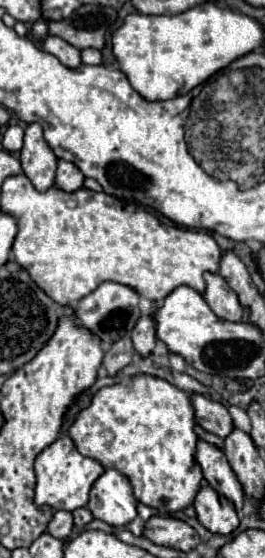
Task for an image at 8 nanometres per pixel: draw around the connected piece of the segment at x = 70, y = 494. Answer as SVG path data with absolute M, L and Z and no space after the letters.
M60 437L52 445L48 445L34 463L36 471L36 495L34 501L38 505L48 505L54 511L74 511L88 503L88 495L96 479L102 475L104 467L90 457L84 457L74 447L74 441L70 437Z

